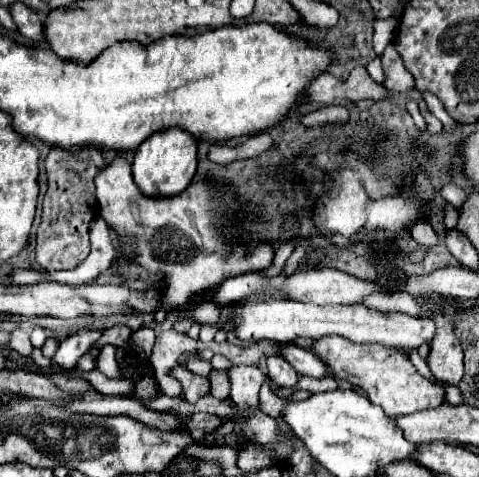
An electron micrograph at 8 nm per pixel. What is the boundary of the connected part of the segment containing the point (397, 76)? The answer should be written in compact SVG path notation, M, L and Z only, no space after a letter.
M391 43L381 53L381 63L383 63L387 89L397 91L397 93L407 93L407 91L415 89L415 77L405 69L401 55L397 53L397 49Z

